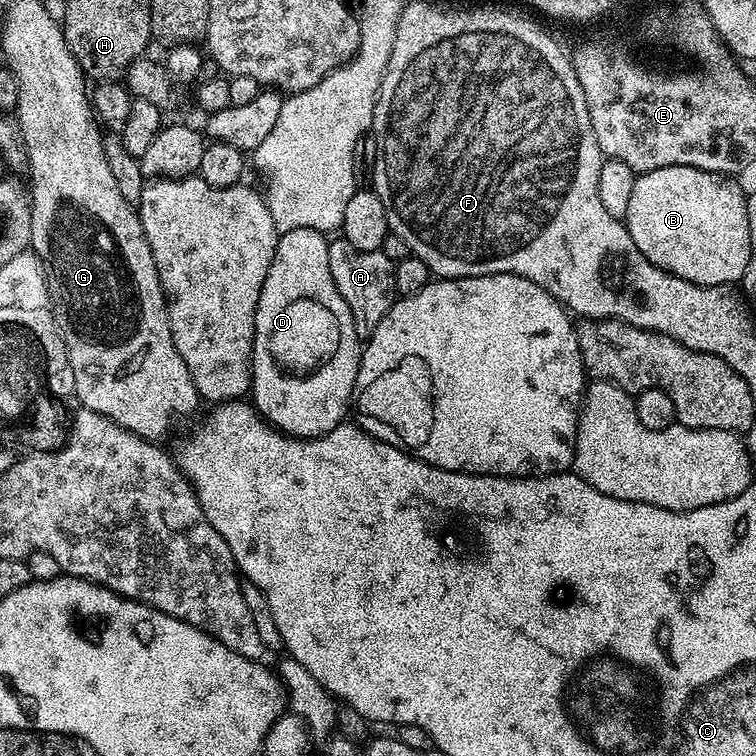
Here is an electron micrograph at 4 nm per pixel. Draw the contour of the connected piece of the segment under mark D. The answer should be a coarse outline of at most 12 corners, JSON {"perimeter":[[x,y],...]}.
{"perimeter":[[279,233],[250,400],[286,436],[345,423],[362,338],[329,237]]}

